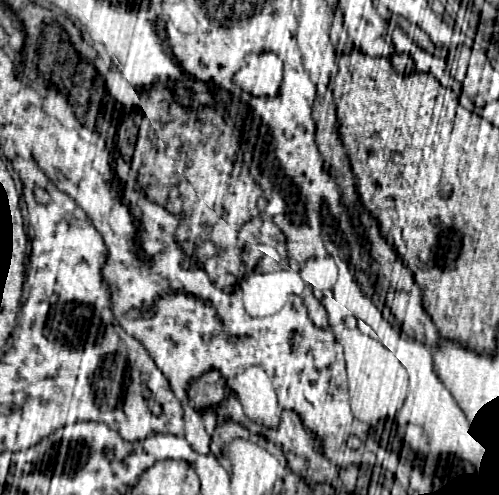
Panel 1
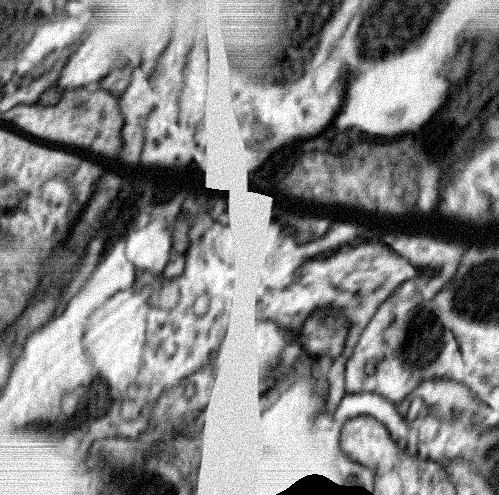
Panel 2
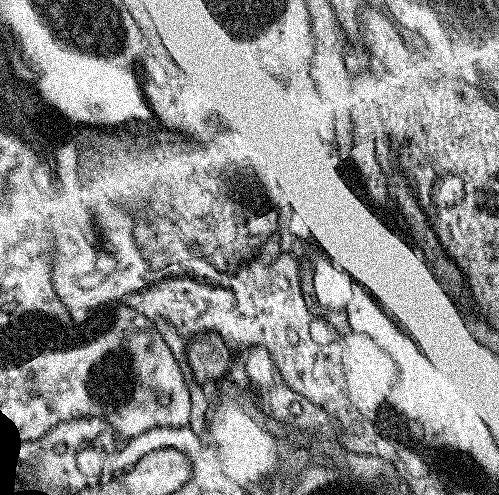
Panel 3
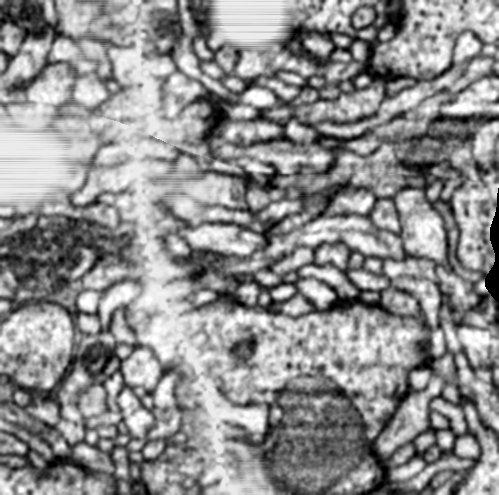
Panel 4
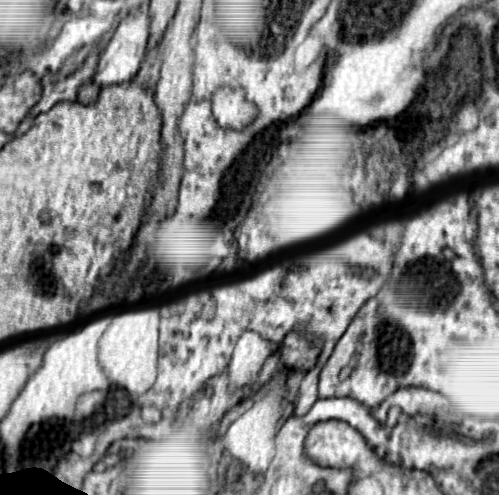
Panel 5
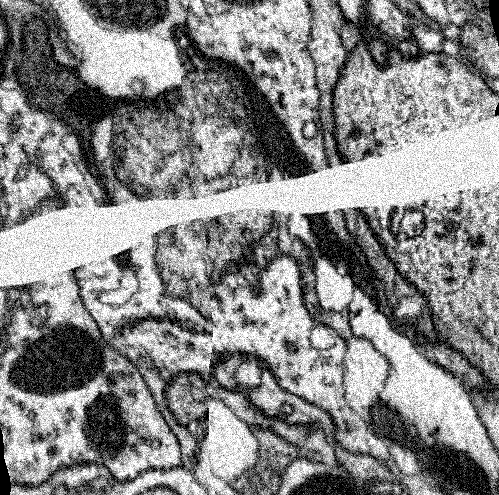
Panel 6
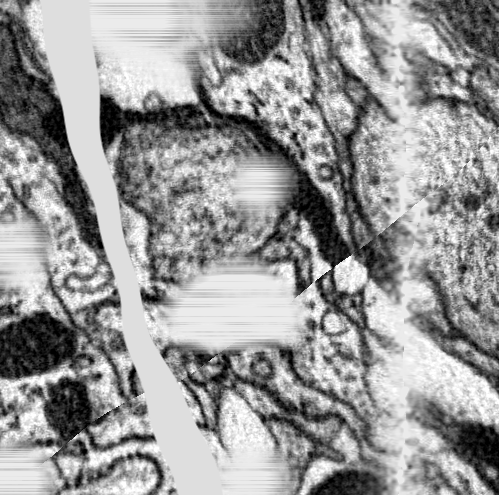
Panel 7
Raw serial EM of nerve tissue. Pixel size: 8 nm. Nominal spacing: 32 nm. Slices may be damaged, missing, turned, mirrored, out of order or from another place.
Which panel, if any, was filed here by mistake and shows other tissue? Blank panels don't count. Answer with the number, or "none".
4

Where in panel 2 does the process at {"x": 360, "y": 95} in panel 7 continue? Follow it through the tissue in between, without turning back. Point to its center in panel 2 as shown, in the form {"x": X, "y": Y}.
{"x": 115, "y": 82}

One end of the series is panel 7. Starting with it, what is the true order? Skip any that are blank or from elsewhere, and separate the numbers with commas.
7, 6, 3, 2, 5, 1

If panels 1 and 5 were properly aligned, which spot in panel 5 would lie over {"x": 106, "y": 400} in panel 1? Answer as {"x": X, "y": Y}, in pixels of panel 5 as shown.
{"x": 396, "y": 362}

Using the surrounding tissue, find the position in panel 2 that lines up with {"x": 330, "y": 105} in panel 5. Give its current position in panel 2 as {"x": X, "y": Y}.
{"x": 355, "y": 119}

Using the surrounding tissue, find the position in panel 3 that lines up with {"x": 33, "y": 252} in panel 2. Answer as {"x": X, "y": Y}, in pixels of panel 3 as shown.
{"x": 474, "y": 259}

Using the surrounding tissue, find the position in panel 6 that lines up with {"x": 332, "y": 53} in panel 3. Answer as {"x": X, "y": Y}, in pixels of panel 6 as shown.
{"x": 328, "y": 25}

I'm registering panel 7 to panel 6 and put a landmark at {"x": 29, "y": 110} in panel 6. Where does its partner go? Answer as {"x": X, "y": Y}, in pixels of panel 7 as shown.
{"x": 8, "y": 132}

